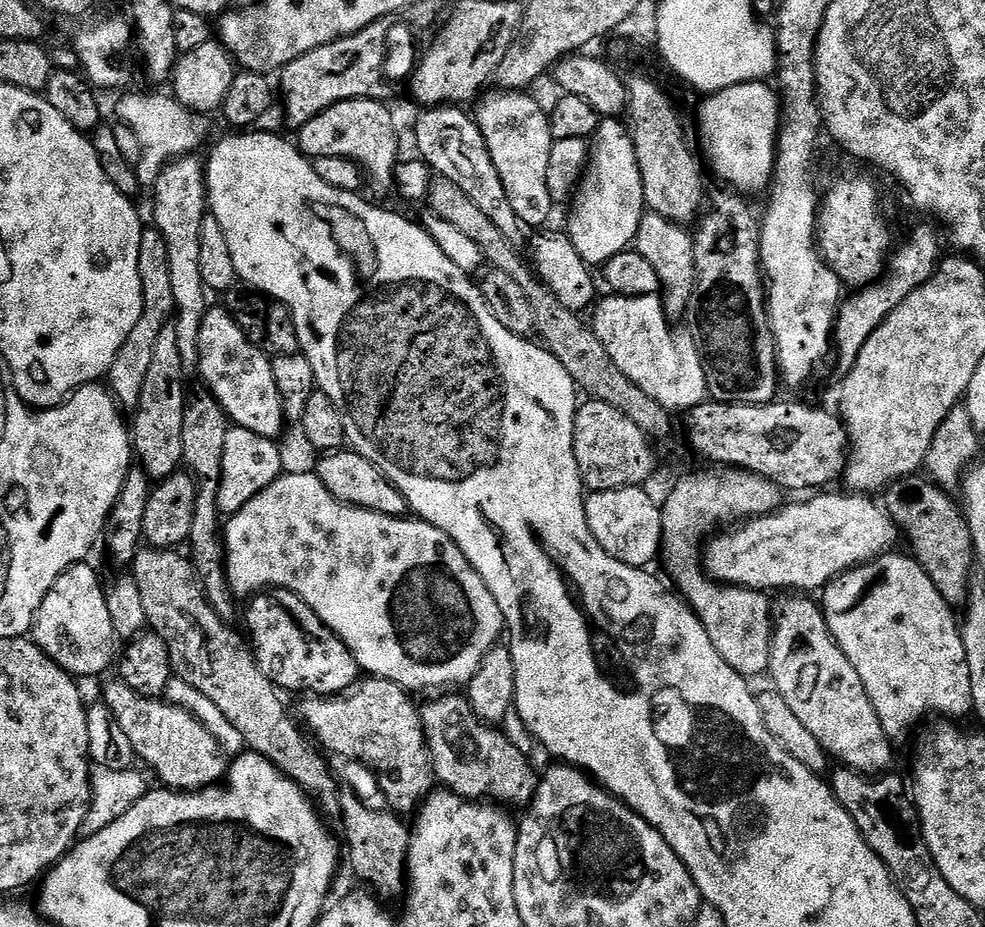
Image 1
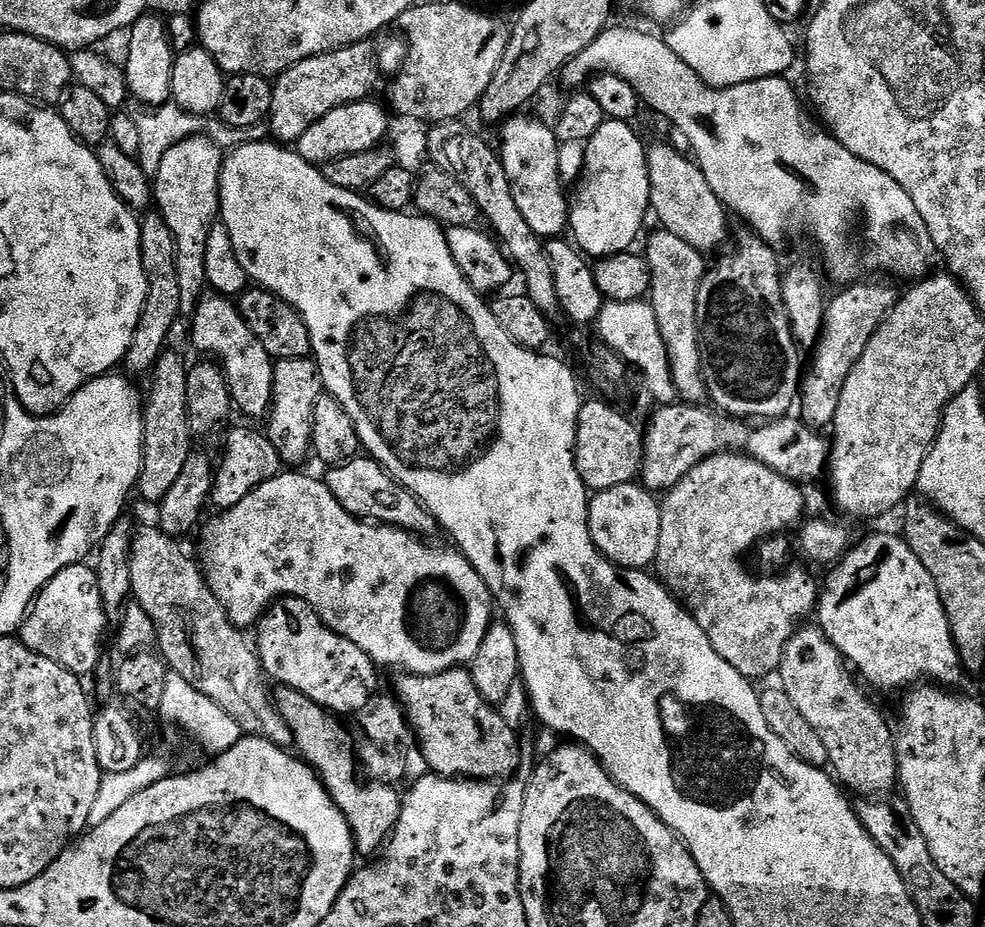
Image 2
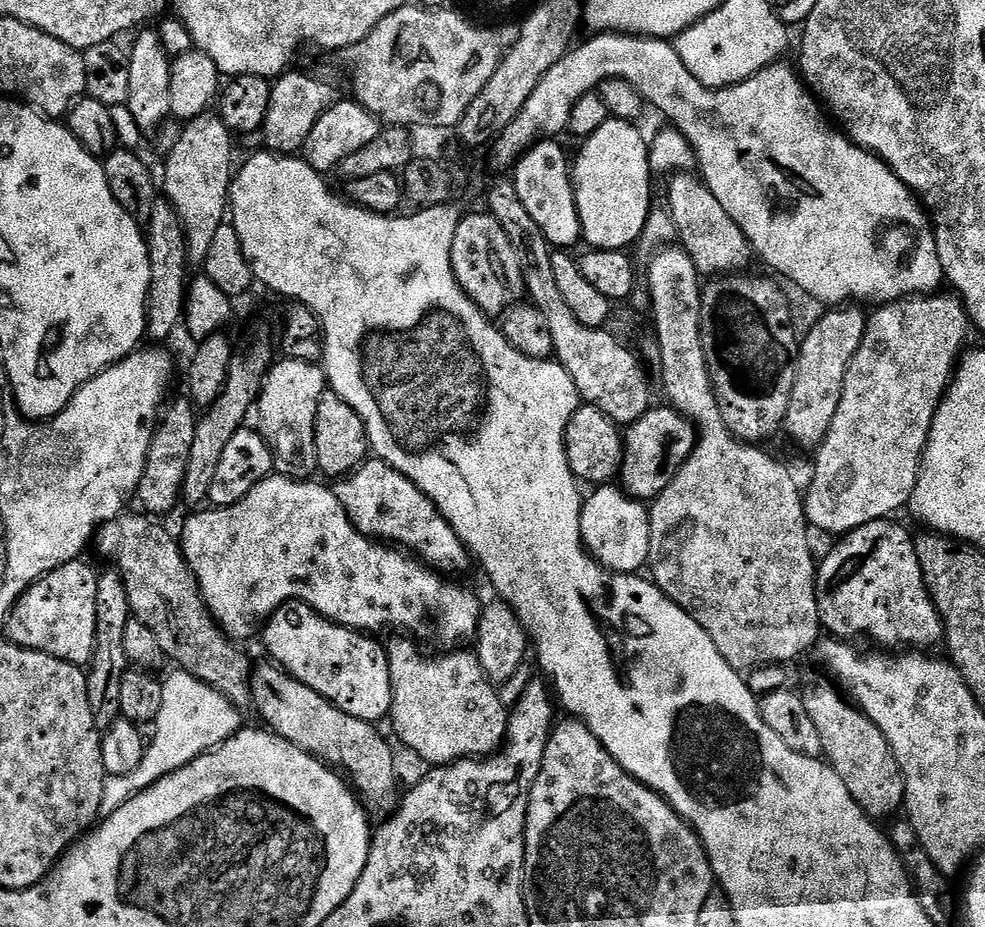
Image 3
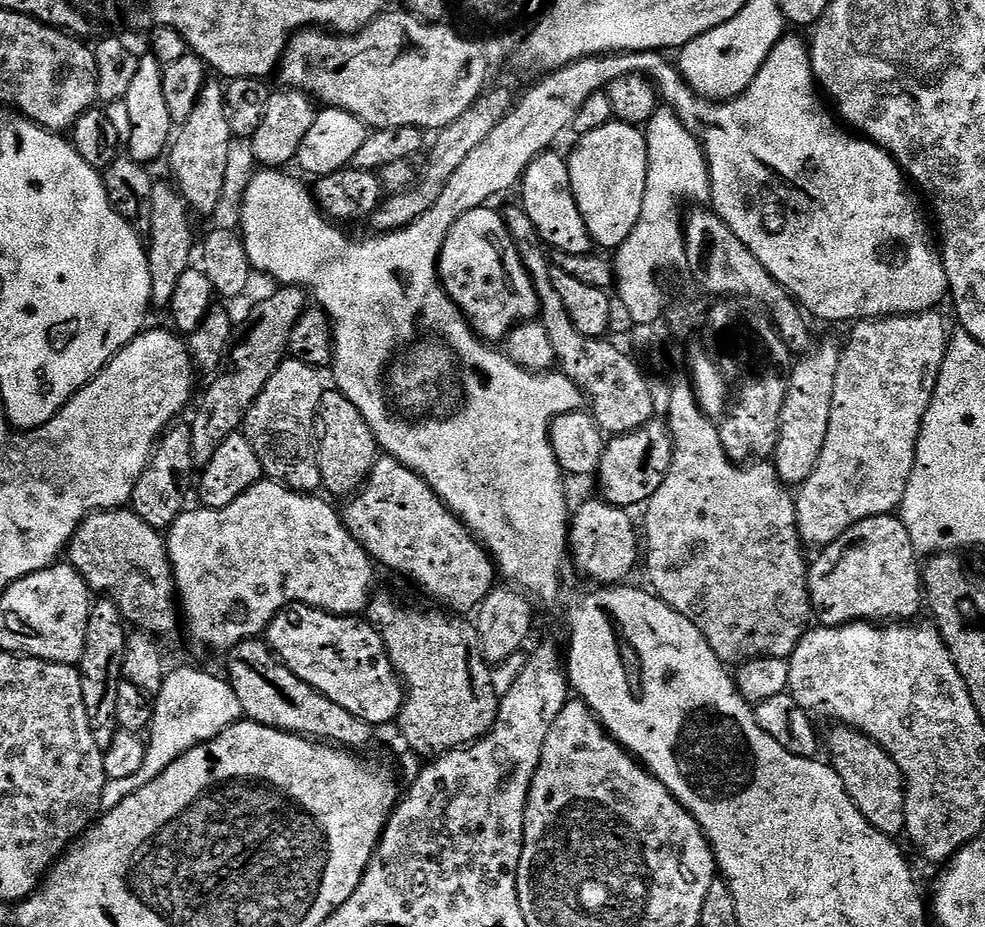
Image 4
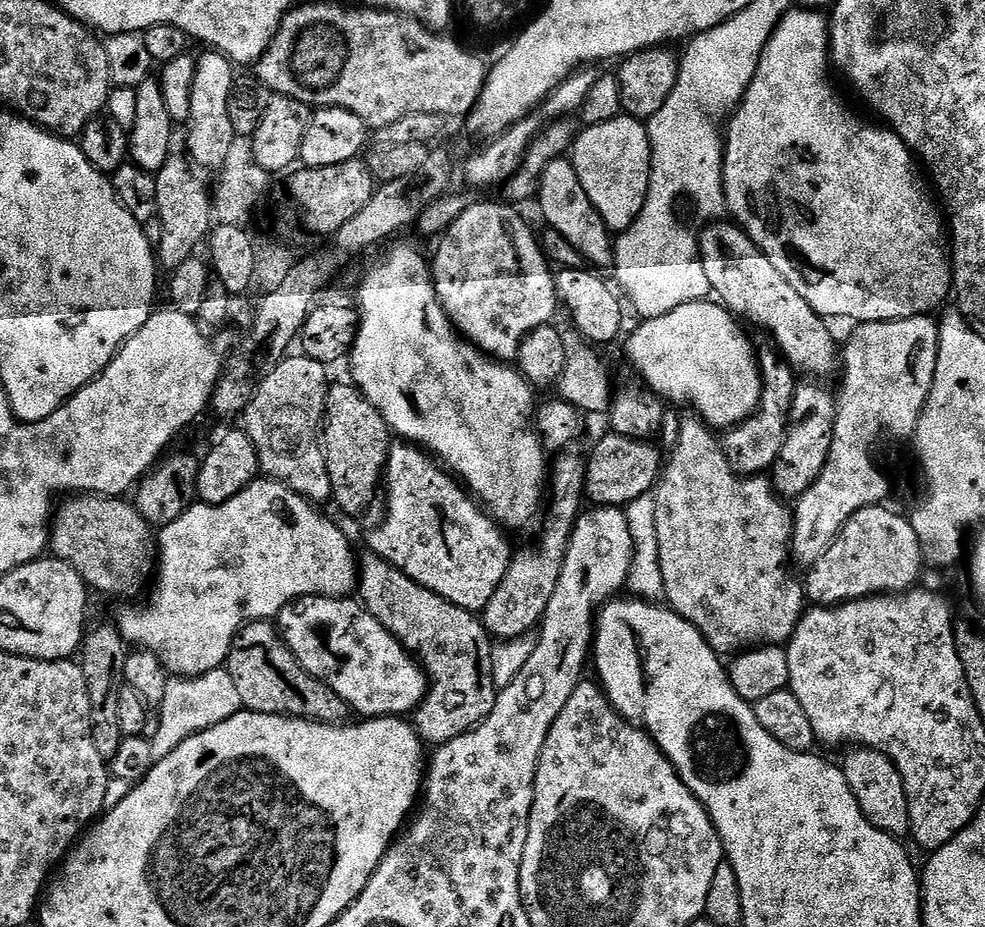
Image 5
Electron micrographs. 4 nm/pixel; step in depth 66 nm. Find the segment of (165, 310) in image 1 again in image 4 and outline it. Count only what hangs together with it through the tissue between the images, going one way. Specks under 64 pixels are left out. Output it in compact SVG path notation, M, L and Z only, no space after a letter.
M158 186L152 195L152 231L150 233L150 247L148 261L152 275L152 304L171 305L175 294L178 278L186 274L186 270L193 263L192 247L197 247L198 236L192 233L192 220L187 201L175 187Z

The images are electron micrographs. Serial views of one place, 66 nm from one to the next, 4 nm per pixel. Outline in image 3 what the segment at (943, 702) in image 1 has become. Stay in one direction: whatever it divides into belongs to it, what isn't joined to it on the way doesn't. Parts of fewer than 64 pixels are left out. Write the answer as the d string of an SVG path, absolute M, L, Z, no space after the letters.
M875 520L874 522L867 523L866 526L858 527L854 531L847 533L841 540L843 540L840 544L836 545L826 556L825 560L821 559L819 561L818 567L816 569L816 597L818 598L818 610L820 611L820 623L823 625L825 629L828 628L833 637L836 638L856 638L852 636L869 636L872 640L877 640L877 645L880 646L888 646L884 644L904 644L900 646L915 646L917 649L920 650L928 650L931 649L931 644L940 644L941 641L943 641L944 638L944 621L941 620L940 615L938 614L938 610L934 606L934 602L932 601L932 595L928 593L928 587L926 586L926 582L924 581L924 575L922 574L922 566L920 565L920 562L918 560L918 554L915 550L915 544L914 544L914 536L913 533L909 533L904 527L896 524L897 521L894 520Z

